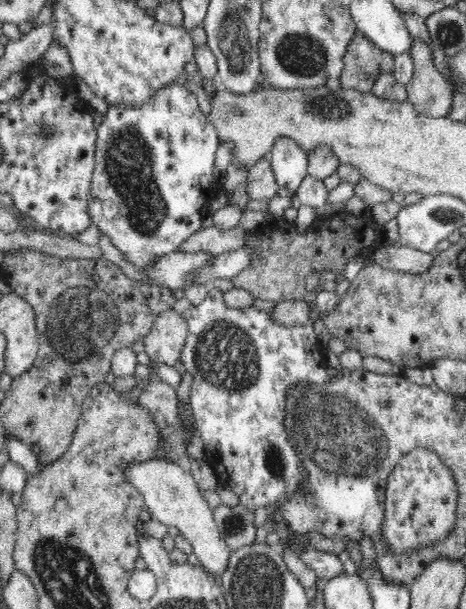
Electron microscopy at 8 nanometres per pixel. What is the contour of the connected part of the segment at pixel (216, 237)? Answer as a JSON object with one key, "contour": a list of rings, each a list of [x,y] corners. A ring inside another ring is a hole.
{"contour":[[[240,224],[225,229],[218,229],[215,225],[201,228],[199,231],[195,231],[195,234],[189,237],[187,241],[183,242],[179,250],[205,250],[209,251],[209,254],[215,258],[222,253],[233,251],[243,246],[245,239],[247,239],[247,232],[245,231]]]}

